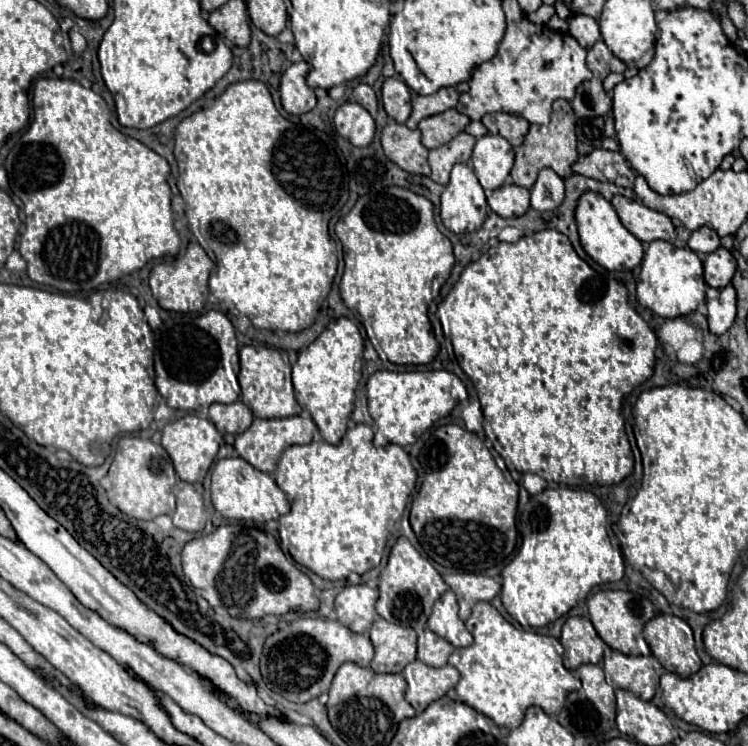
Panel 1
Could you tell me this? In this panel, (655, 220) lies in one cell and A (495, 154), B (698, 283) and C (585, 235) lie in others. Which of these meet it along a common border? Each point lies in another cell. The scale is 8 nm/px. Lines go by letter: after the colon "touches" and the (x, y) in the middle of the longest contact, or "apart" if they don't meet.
A: apart
B: touches (658, 239)
C: touches (624, 225)

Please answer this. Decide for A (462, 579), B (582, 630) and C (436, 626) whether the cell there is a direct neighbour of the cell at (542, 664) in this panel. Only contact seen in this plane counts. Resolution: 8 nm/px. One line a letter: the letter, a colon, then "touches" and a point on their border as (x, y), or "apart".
A: touches (474, 605)
B: touches (562, 657)
C: touches (470, 634)

